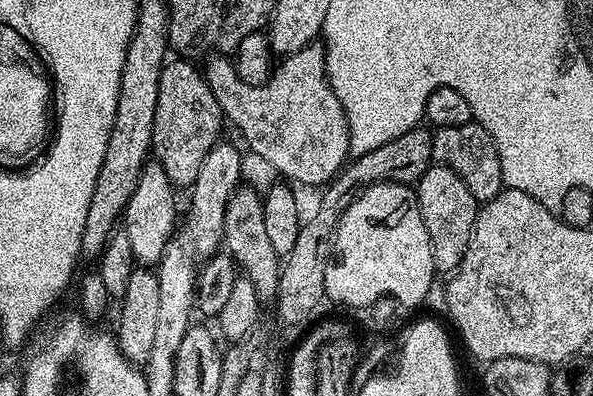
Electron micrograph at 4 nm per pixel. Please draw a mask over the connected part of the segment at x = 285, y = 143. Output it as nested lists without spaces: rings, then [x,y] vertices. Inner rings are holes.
[[[321,44],[304,46],[299,52],[288,55],[285,62],[270,73],[268,82],[261,86],[248,86],[238,76],[236,65],[228,57],[214,53],[204,59],[203,73],[211,88],[211,96],[219,100],[219,108],[226,119],[237,125],[239,133],[252,153],[267,160],[282,179],[301,186],[322,187],[346,165],[349,152],[349,122],[325,75],[325,48]]]

